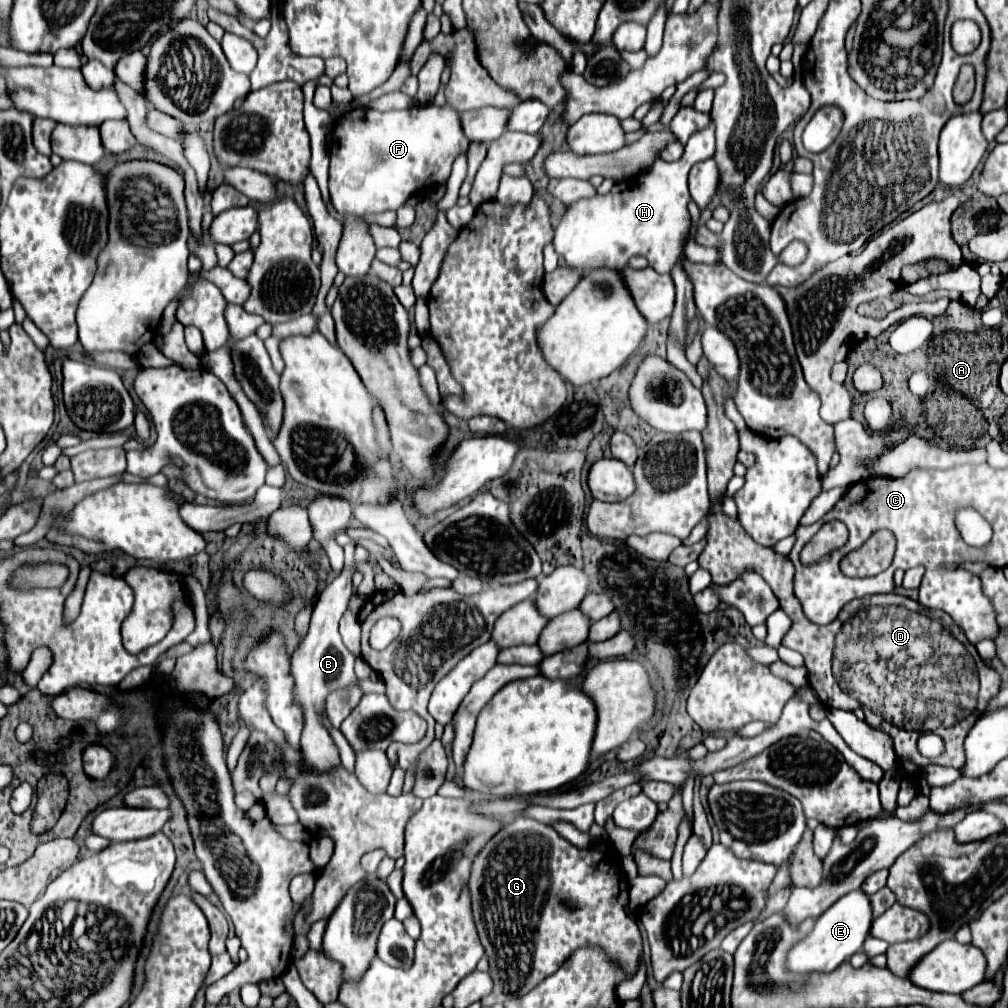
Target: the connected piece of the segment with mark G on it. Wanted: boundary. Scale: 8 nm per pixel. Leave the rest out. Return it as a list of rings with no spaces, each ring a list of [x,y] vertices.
[[[516,817],[512,823],[508,823],[484,849],[482,853],[478,855],[478,859],[474,861],[474,867],[472,867],[472,875],[470,875],[470,893],[472,893],[472,911],[474,911],[474,923],[476,923],[476,929],[478,929],[478,935],[480,935],[480,941],[486,949],[486,955],[490,959],[490,975],[494,979],[494,991],[484,997],[480,1003],[484,1007],[488,1005],[496,1005],[496,1003],[504,1003],[506,999],[510,997],[520,997],[522,993],[528,993],[532,987],[536,987],[542,979],[546,979],[548,975],[552,975],[560,965],[562,961],[578,947],[582,945],[600,945],[604,947],[614,959],[620,961],[620,965],[630,971],[632,975],[636,973],[638,969],[638,959],[640,959],[640,953],[642,953],[642,935],[640,935],[640,929],[638,929],[638,923],[634,919],[628,917],[626,913],[626,905],[628,905],[628,879],[624,877],[624,899],[622,899],[622,867],[620,867],[620,853],[612,847],[610,841],[594,841],[588,849],[580,849],[576,845],[572,845],[570,841],[566,841],[564,837],[560,837],[552,827],[546,827],[544,823],[538,823],[536,819],[530,819],[530,817]]]

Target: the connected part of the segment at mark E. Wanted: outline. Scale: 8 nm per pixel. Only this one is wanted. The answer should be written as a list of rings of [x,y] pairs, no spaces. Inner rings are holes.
[[[852,891],[850,895],[844,895],[838,899],[820,919],[816,919],[816,925],[812,933],[808,933],[788,955],[788,969],[794,973],[808,973],[808,971],[834,971],[840,963],[848,961],[856,951],[862,951],[864,939],[870,933],[874,915],[872,915],[872,903],[870,897],[864,895],[864,891]]]

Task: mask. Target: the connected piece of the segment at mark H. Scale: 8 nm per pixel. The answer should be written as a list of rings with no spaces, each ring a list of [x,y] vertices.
[[[710,121],[708,127],[692,133],[680,161],[668,163],[656,159],[636,177],[614,183],[610,193],[572,203],[554,235],[554,247],[568,267],[622,269],[630,257],[642,255],[654,271],[670,273],[682,255],[682,243],[692,225],[686,209],[690,201],[688,171],[694,163],[712,157],[716,146],[715,129],[714,121]]]

